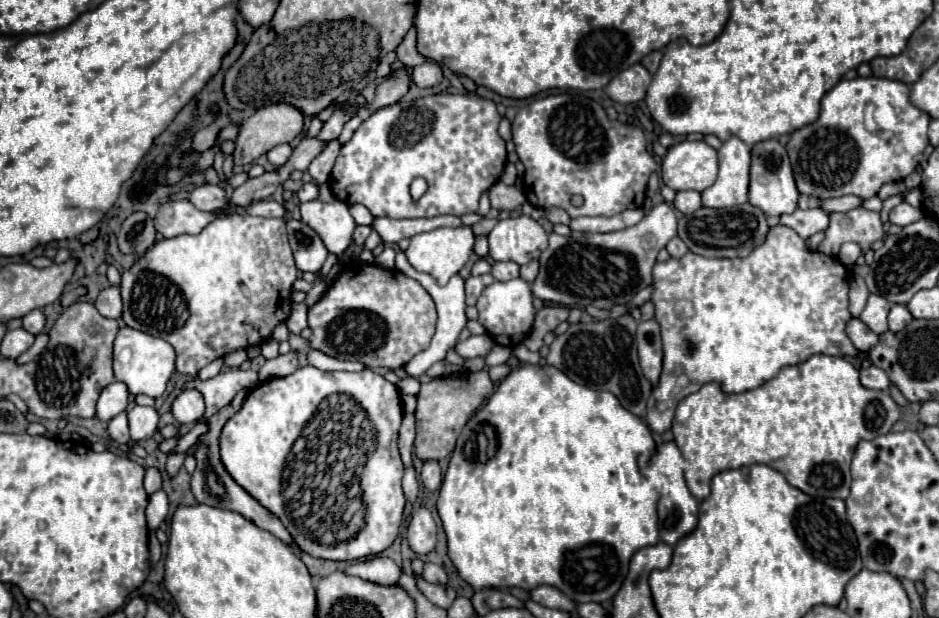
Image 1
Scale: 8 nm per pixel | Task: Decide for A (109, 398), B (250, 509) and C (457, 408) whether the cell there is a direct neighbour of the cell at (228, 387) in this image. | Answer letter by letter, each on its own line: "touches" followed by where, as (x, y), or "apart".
A: apart
B: touches (217, 411)
C: apart

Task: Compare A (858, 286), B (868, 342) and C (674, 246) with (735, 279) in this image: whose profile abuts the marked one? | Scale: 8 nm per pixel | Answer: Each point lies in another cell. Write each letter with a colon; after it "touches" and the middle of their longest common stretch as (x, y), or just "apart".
A: touches (848, 297)
B: touches (851, 340)
C: touches (681, 256)

